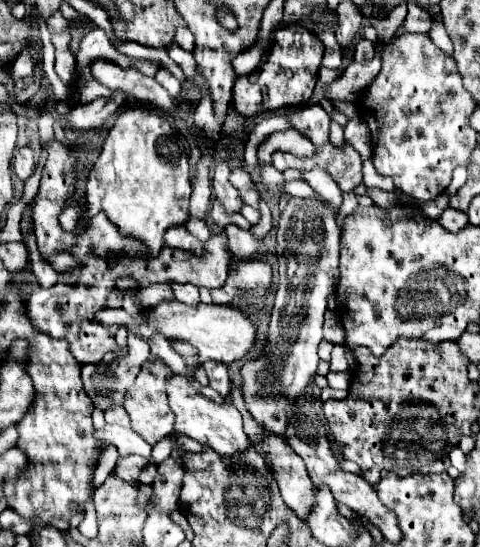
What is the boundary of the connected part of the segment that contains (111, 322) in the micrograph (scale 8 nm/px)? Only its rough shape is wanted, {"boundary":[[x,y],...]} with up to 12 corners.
{"boundary":[[157,305],[137,317],[101,309],[111,335],[121,325],[187,341],[231,365],[255,343],[257,327],[227,305]]}

